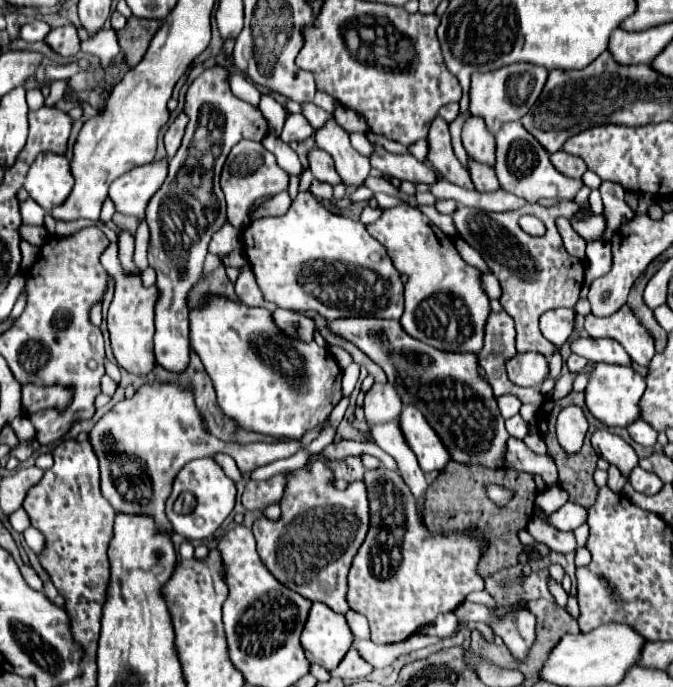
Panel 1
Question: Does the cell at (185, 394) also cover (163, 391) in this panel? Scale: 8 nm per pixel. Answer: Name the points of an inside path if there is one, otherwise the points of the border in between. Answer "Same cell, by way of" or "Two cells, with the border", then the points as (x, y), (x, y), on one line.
Same cell, by way of (174, 396)

